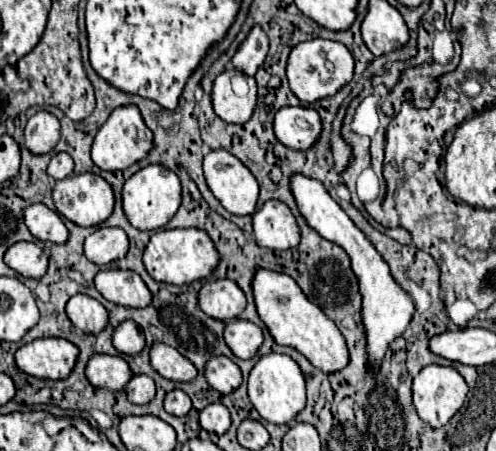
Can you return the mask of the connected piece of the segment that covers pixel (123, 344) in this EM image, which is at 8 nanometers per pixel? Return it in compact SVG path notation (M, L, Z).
M131 320L121 322L113 334L113 346L121 354L135 356L145 348L145 334L141 332L141 328L135 322L131 322Z

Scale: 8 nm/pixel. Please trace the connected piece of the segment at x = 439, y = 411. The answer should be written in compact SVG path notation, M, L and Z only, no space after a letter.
M429 364L413 380L413 404L417 414L433 428L443 426L465 402L469 388L451 366Z

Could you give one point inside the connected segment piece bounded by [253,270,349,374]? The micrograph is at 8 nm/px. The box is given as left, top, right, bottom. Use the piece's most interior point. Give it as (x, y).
(292, 320)

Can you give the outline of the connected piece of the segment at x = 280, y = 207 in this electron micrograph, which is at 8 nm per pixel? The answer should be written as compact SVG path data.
M265 202L263 208L253 214L253 236L255 236L255 242L259 246L273 248L273 250L295 248L299 244L299 240L301 240L297 220L295 220L293 212L289 210L289 206L283 204L283 202Z

